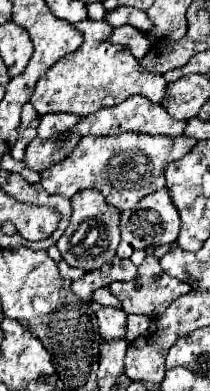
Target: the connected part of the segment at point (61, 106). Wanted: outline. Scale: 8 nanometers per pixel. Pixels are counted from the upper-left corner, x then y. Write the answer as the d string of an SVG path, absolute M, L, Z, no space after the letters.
M88 18L74 26L84 34L84 44L76 52L60 58L38 80L30 104L40 116L50 112L88 116L100 108L116 106L128 100L128 96L144 96L150 102L162 102L166 98L164 76L144 72L130 52L124 52L122 46L114 46L108 42L108 36L112 32L112 26L108 22L94 22Z

